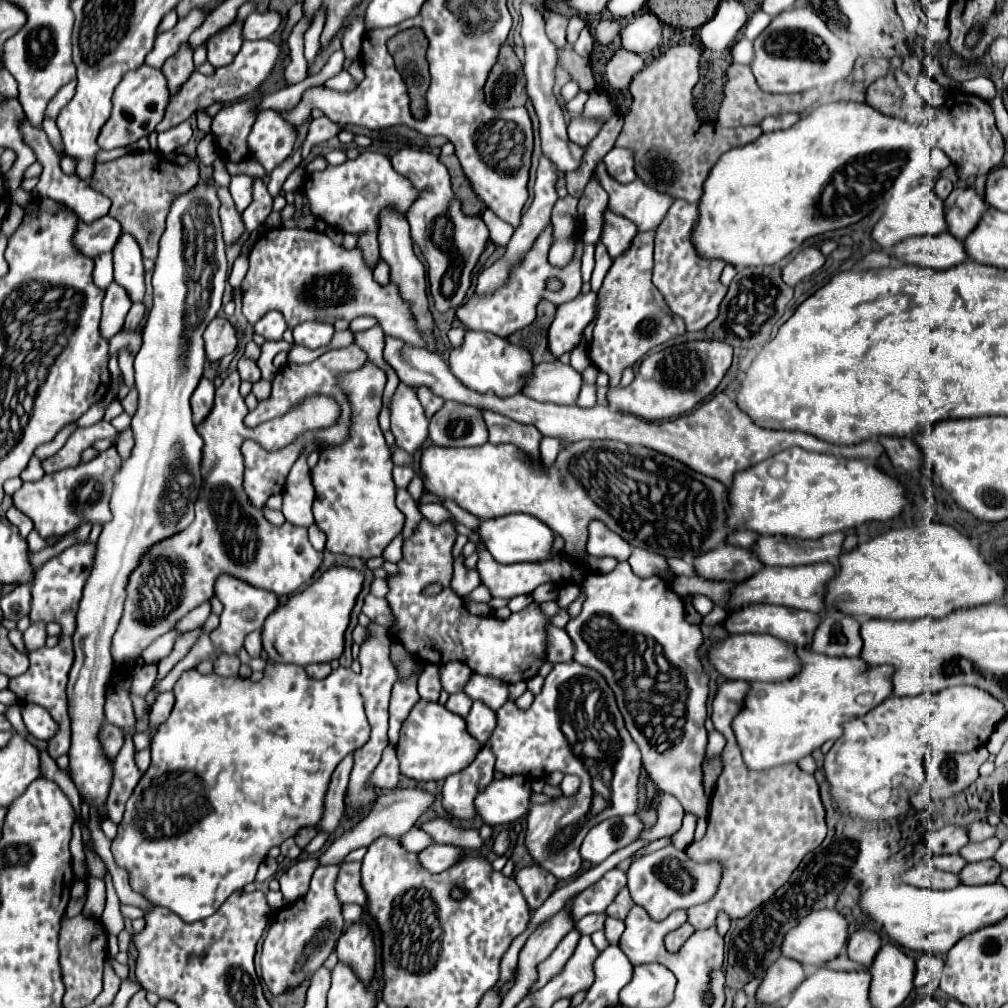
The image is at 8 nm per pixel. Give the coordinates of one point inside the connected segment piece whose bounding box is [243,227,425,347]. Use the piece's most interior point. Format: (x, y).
(303, 274)

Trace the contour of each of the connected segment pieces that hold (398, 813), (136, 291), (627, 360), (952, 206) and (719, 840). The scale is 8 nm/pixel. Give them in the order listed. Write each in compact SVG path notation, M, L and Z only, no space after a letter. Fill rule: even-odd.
M397 789L397 791L387 791L383 795L379 795L373 805L369 807L369 811L365 813L365 817L351 829L347 829L341 837L337 837L329 849L317 857L317 863L319 865L339 865L353 849L359 849L359 847L367 847L371 845L375 839L379 839L381 835L385 837L399 837L403 833L407 833L415 823L417 819L431 807L431 803L435 801L433 795L425 793L425 791L419 791L419 789Z
M121 233L117 245L113 247L113 267L115 281L127 289L131 301L141 301L145 295L143 257L133 235Z
M637 233L629 253L617 257L605 275L599 295L599 315L593 327L589 359L609 375L609 387L617 387L625 367L631 367L653 347L677 337L677 325L663 297L651 283L653 233Z
M953 189L943 203L945 203L947 233L957 237L959 241L967 237L969 229L977 225L977 221L987 209L985 199L977 195L973 189Z
M725 681L717 687L713 699L711 721L727 739L721 753L723 771L711 795L707 831L703 839L691 843L685 853L695 863L717 861L723 867L723 875L717 893L707 903L687 909L687 921L695 929L713 927L719 911L729 913L731 919L741 919L745 913L751 913L753 907L767 901L767 897L789 879L789 873L793 873L801 859L819 847L827 835L825 807L813 775L801 771L797 763L767 771L751 771L741 761L731 721L739 713L747 691L749 683L745 681Z

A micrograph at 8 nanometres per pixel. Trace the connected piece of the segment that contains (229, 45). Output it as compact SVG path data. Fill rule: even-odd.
M235 19L231 25L221 29L207 41L207 61L213 67L223 67L233 61L243 43L241 31L243 31L243 21Z

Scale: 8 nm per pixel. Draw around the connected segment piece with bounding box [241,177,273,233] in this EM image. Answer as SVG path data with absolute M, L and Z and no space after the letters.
M255 177L253 179L253 201L241 215L245 229L249 233L259 229L265 223L265 219L271 213L271 205L273 205L273 197L269 197L269 191L267 191L267 187L263 187L263 181L259 177Z

